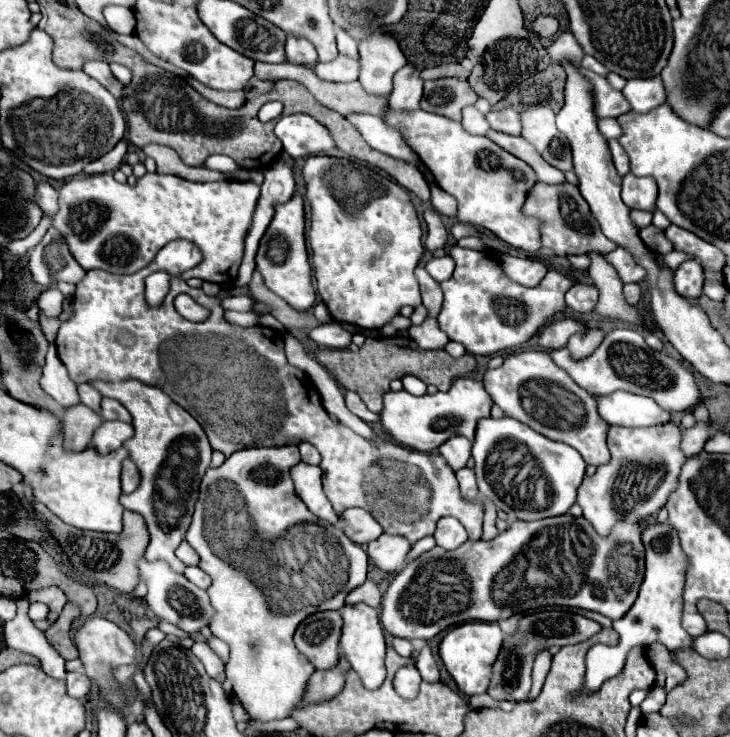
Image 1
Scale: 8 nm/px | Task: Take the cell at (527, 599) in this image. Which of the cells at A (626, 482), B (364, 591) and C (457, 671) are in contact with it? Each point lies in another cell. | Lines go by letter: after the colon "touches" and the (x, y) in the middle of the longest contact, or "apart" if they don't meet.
A: touches (612, 528)
B: touches (381, 599)
C: touches (475, 620)

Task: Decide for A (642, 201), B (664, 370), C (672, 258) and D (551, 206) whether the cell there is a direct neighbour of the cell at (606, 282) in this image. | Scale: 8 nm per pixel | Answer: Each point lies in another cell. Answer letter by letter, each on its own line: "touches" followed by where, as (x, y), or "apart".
A: apart
B: touches (632, 325)
C: apart
D: touches (595, 252)

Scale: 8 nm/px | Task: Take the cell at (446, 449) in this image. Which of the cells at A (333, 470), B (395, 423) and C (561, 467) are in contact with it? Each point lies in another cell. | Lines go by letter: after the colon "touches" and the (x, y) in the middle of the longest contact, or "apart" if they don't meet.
A: touches (446, 460)
B: touches (455, 435)
C: touches (471, 449)

